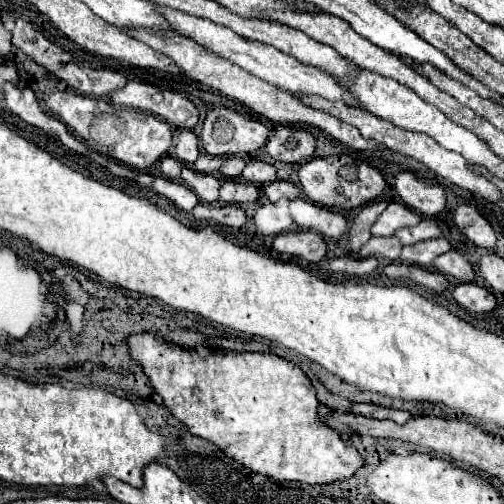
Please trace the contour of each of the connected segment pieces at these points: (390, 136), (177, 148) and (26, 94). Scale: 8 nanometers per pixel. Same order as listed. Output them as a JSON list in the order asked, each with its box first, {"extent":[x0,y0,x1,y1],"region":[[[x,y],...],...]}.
[{"extent":[296,95,502,203],"region":[[[296,95],[296,97],[300,97],[304,103],[316,107],[316,109],[320,109],[320,111],[326,111],[326,113],[330,113],[330,115],[334,115],[334,117],[350,123],[350,125],[354,125],[364,138],[376,139],[378,143],[386,145],[386,147],[392,149],[392,151],[398,151],[398,153],[402,153],[402,155],[408,155],[408,157],[414,157],[414,159],[422,161],[428,169],[432,169],[432,171],[438,173],[440,177],[452,181],[452,183],[458,185],[460,189],[466,189],[466,191],[470,191],[470,193],[474,193],[474,195],[480,195],[480,197],[484,197],[484,199],[488,199],[488,201],[496,201],[496,203],[502,201],[502,193],[498,191],[498,187],[494,187],[494,183],[490,183],[490,181],[488,181],[486,177],[482,177],[482,175],[476,175],[476,173],[468,167],[468,163],[466,163],[466,159],[464,159],[462,155],[458,155],[458,153],[454,153],[454,151],[446,151],[444,147],[440,147],[438,143],[434,143],[434,139],[430,139],[428,135],[400,129],[400,127],[396,127],[394,123],[388,123],[388,121],[384,121],[384,119],[378,119],[378,117],[374,117],[372,113],[362,113],[362,109],[346,107],[344,103],[326,101],[326,99],[312,97],[312,95]]]},{"extent":[174,129,200,163],"region":[[[182,129],[178,139],[176,139],[176,145],[174,145],[174,157],[180,159],[182,163],[194,163],[200,155],[200,147],[198,147],[198,137],[188,131],[188,129]]]},{"extent":[4,83,46,129],"region":[[[6,83],[4,85],[4,99],[6,99],[6,107],[12,113],[16,113],[24,123],[34,125],[38,129],[46,123],[46,113],[40,109],[32,89],[28,89],[28,87],[20,89],[16,85]]]}]

